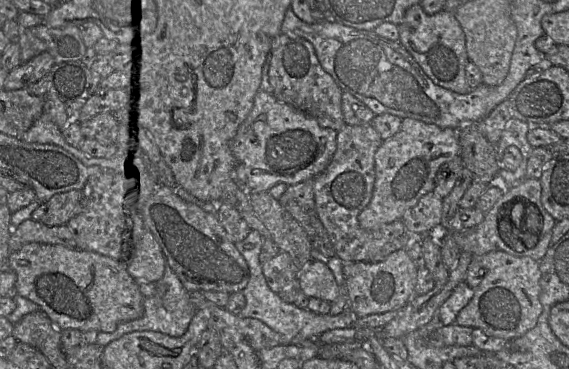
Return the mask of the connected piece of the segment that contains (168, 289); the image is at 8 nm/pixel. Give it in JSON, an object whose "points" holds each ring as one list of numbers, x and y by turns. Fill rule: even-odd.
{"points":[[168,263,165,266,163,277,155,283,155,294,151,297,145,297,144,299,143,316,135,320,118,324,113,332,97,332,97,344,104,347,111,341,132,331,157,331,172,337,180,337,186,332,193,316,198,311,190,300,190,293,183,286,180,279]]}

